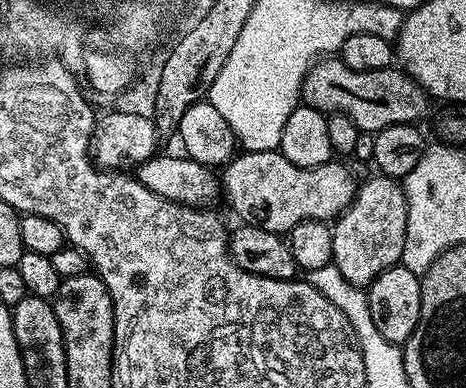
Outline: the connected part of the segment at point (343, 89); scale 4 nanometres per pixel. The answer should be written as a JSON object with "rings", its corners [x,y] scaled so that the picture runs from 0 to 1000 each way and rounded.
{"rings":[[[730,147],[682,152],[655,198],[646,240],[652,263],[682,286],[725,286],[762,312],[768,338],[820,338],[830,322],[901,320],[921,286],[925,247],[886,196],[850,170],[820,183],[764,183]]]}

